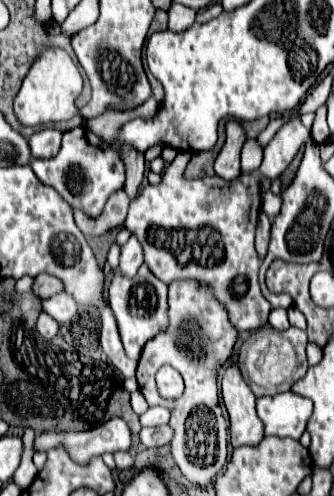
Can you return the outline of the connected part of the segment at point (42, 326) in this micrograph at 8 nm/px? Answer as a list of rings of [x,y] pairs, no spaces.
[[[42,312],[40,316],[38,316],[38,322],[36,322],[36,330],[46,338],[46,340],[50,340],[50,338],[54,338],[56,334],[58,334],[58,322],[52,318],[52,316],[48,316],[46,312]]]

